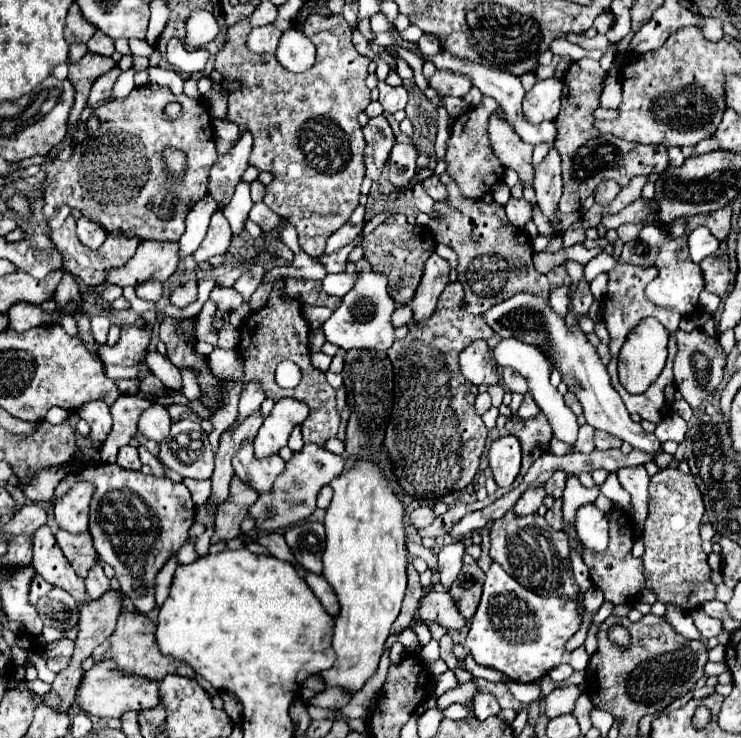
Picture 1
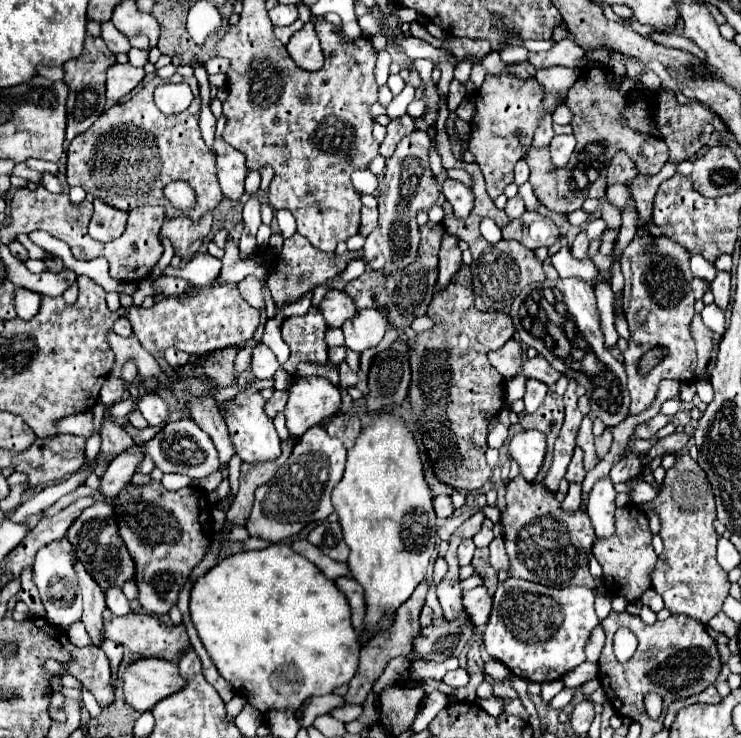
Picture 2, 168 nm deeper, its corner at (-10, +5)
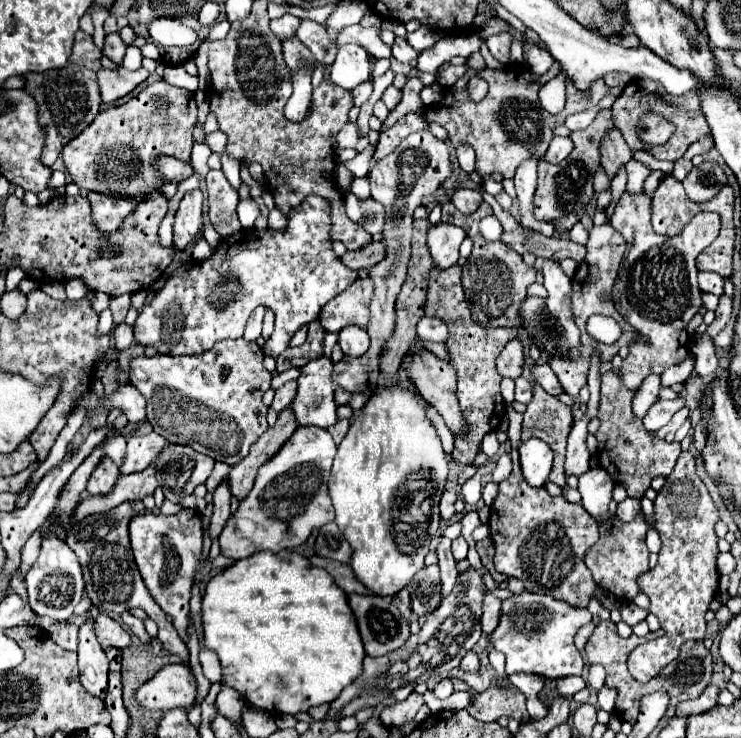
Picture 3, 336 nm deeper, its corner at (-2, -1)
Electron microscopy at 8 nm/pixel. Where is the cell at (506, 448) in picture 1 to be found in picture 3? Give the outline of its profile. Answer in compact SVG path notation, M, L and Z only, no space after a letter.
M531 438L519 446L523 476L531 486L543 486L553 466L553 450L539 438Z

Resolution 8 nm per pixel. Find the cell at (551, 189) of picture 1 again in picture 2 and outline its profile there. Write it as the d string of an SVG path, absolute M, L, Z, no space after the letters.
M555 136L551 140L551 164L563 168L569 162L569 156L575 148L575 136Z

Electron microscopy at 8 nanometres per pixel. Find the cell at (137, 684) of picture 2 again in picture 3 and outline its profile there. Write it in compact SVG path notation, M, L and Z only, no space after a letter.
M167 664L137 694L137 702L147 710L189 708L197 700L197 682L185 664Z

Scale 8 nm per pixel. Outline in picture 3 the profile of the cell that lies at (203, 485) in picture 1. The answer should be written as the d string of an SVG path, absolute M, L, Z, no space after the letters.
M215 462L215 468L213 468L213 472L211 472L211 476L209 476L209 480L207 480L207 490L209 492L213 492L225 478L229 476L229 466L227 464L223 464L223 462Z

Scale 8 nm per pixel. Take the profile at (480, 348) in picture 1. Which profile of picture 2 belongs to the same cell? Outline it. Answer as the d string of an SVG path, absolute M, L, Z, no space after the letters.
M513 338L509 342L505 342L505 346L501 346L499 350L489 352L489 362L491 366L503 376L503 378L513 378L515 374L519 374L521 368L521 344L515 342Z

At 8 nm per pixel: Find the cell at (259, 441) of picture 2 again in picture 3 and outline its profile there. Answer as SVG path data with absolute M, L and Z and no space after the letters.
M225 338L201 354L135 356L129 362L129 384L135 386L147 400L147 422L157 434L167 438L171 444L191 446L199 454L207 454L217 462L235 466L249 454L251 444L255 444L267 430L267 406L263 404L263 394L271 386L271 374L265 370L263 358L265 354L257 342Z

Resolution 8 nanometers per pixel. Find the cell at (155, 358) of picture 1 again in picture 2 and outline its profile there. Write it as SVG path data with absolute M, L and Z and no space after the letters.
M187 392L189 404L191 404L191 418L211 436L217 452L219 452L219 460L221 462L229 462L229 458L235 454L231 438L229 438L229 430L227 424L215 404L215 400L209 394L201 394L201 396L193 396Z

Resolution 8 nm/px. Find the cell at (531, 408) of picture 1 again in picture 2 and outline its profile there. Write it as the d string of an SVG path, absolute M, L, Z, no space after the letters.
M527 380L527 392L523 396L525 410L527 412L535 412L543 404L545 394L547 394L547 386L543 382L539 382L539 380Z

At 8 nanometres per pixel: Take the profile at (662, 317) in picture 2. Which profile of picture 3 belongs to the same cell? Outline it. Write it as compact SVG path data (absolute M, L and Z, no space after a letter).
M623 192L617 200L611 224L627 240L623 265L613 286L615 306L621 310L623 318L647 338L647 344L633 344L629 348L629 356L621 366L621 380L627 388L639 388L649 374L663 374L669 366L675 366L685 358L685 354L677 354L677 350L687 342L687 322L703 306L695 258L719 236L721 222L715 212L699 212L679 236L661 236L655 234L651 226L651 196L645 192Z

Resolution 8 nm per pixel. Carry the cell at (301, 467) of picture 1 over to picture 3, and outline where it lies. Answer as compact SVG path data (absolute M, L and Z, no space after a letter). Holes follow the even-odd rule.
M299 426L275 458L267 460L259 468L253 490L241 500L239 510L233 514L235 518L231 518L219 538L221 554L237 562L261 550L279 552L283 548L297 548L315 528L335 520L331 498L327 498L327 478L335 452L337 446L325 428ZM243 520L253 522L253 534L247 536L247 530L237 528L237 522Z

